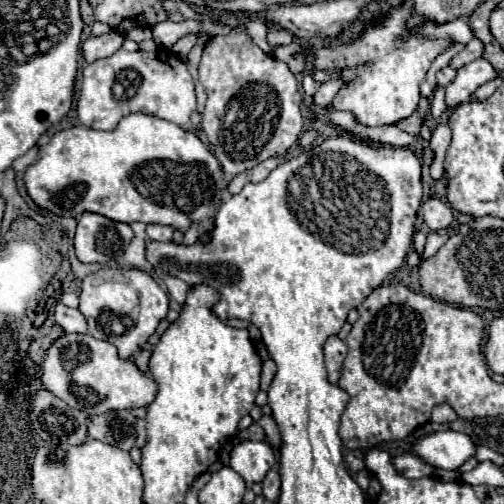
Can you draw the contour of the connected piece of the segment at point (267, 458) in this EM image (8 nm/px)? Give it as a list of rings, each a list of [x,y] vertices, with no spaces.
[[[242,442],[230,450],[230,468],[234,468],[246,484],[262,482],[266,472],[276,464],[276,456],[266,442]]]

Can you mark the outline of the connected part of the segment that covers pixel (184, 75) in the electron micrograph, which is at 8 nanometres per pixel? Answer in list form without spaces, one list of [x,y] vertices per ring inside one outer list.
[[[120,48],[114,56],[88,64],[82,76],[84,80],[76,112],[80,122],[94,130],[114,130],[126,114],[134,112],[186,126],[190,122],[190,114],[196,110],[194,80],[186,64],[168,50],[126,52]]]

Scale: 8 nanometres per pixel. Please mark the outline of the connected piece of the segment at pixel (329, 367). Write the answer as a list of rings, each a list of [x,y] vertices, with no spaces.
[[[330,336],[326,340],[326,344],[324,344],[324,364],[326,364],[326,372],[328,372],[328,382],[330,384],[338,382],[346,352],[348,352],[348,348],[338,336]]]

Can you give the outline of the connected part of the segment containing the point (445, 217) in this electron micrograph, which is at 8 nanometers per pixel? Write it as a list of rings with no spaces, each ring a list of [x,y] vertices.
[[[430,198],[422,204],[422,212],[424,212],[424,222],[426,226],[432,230],[432,232],[438,232],[442,228],[448,228],[454,220],[454,214],[452,214],[452,208],[438,200],[438,198]]]

